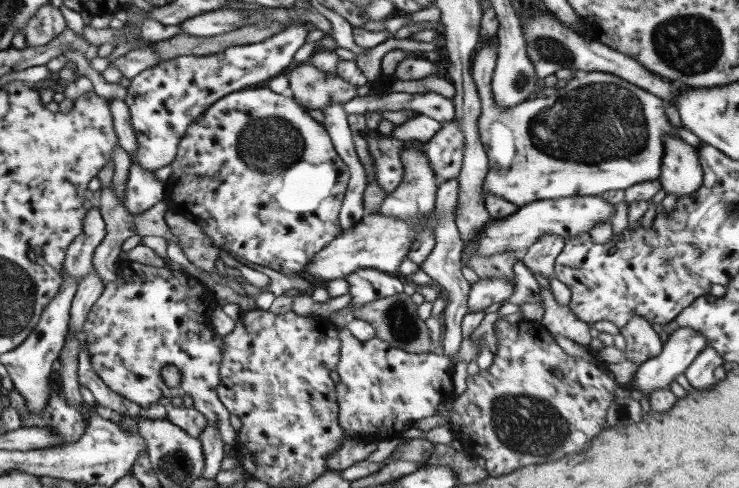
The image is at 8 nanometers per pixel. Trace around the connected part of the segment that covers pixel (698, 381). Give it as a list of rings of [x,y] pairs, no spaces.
[[[707,345],[698,356],[694,358],[692,364],[685,369],[685,375],[690,384],[695,389],[710,388],[716,383],[717,378],[714,377],[714,370],[723,364],[722,357],[718,355],[718,351],[714,347]]]

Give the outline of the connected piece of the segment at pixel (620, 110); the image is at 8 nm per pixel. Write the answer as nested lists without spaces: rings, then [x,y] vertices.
[[[497,40],[481,44],[473,57],[471,76],[479,98],[481,114],[477,121],[480,142],[490,160],[481,189],[481,202],[491,195],[519,207],[538,200],[567,196],[600,196],[610,190],[625,190],[646,180],[659,179],[666,135],[678,135],[696,151],[704,147],[698,136],[683,125],[675,128],[665,114],[663,100],[626,80],[607,72],[590,71],[568,81],[552,96],[526,100],[514,112],[500,107],[492,95],[491,81],[497,62]]]

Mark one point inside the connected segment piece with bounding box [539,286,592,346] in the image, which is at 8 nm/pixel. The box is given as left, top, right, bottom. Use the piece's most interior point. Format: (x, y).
(558, 319)

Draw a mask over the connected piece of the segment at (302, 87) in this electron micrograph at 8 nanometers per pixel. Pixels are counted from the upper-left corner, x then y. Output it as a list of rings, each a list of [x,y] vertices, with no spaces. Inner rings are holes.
[[[302,64],[286,74],[293,100],[304,108],[323,110],[329,102],[348,103],[358,97],[354,84],[326,75],[313,65]]]

